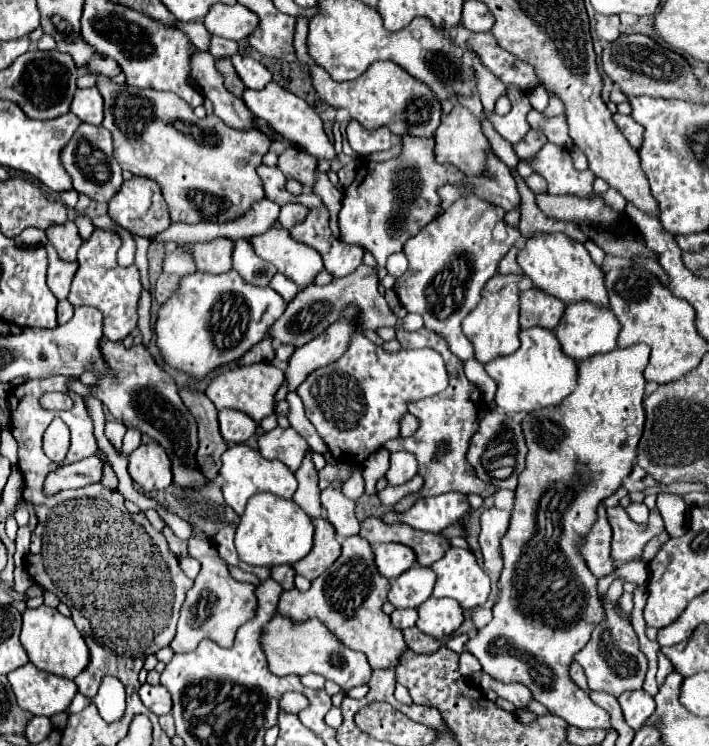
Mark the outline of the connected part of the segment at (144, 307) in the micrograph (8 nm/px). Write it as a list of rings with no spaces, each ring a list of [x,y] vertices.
[[[142,288],[142,296],[138,304],[138,330],[144,338],[144,346],[148,346],[152,338],[152,330],[150,330],[150,292],[146,288]]]

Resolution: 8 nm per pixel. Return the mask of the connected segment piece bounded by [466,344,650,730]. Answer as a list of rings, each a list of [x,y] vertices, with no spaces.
[[[636,344],[582,360],[578,364],[578,388],[566,396],[560,406],[530,412],[522,420],[526,446],[530,450],[526,456],[526,468],[518,476],[510,526],[500,542],[504,558],[504,570],[500,574],[502,598],[494,606],[492,622],[478,630],[476,638],[466,642],[466,650],[480,660],[486,674],[500,682],[520,682],[528,686],[534,700],[576,728],[610,728],[608,712],[596,706],[588,692],[576,688],[568,676],[568,664],[572,664],[576,652],[586,646],[592,630],[604,620],[602,602],[596,592],[596,578],[584,564],[578,544],[588,536],[596,522],[600,500],[614,494],[622,480],[632,472],[636,446],[644,430],[642,402],[646,380],[642,372],[648,366],[648,352],[650,348],[646,344]]]

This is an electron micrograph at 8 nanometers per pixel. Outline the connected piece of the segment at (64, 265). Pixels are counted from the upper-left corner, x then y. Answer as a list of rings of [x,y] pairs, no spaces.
[[[48,244],[48,286],[58,300],[64,300],[70,292],[72,278],[78,270],[78,262],[66,262],[56,256],[56,250]]]

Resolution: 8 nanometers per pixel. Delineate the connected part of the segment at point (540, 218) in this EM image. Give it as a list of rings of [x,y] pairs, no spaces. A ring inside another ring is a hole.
[[[517,170],[512,173],[516,184],[518,184],[518,192],[520,192],[520,198],[522,198],[522,206],[520,206],[520,212],[522,212],[522,218],[520,218],[520,232],[522,236],[532,236],[534,232],[562,232],[566,236],[570,236],[572,240],[578,240],[578,242],[588,242],[590,238],[580,230],[576,228],[576,224],[572,222],[560,222],[560,220],[550,220],[546,218],[542,212],[538,212],[536,208],[536,198],[532,194],[532,190],[526,186],[524,178],[520,178]]]

